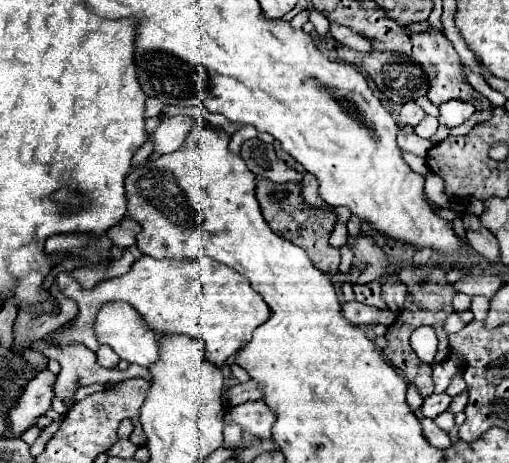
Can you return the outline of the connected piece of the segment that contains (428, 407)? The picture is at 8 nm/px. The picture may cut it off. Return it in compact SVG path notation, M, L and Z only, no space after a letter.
M433 393L433 395L429 395L429 397L425 399L425 403L423 403L421 411L423 411L423 415L425 415L425 417L435 419L435 417L437 417L437 415L441 415L443 411L447 411L447 407L449 407L449 405L451 405L451 397L449 397L447 393L441 393L441 395Z

